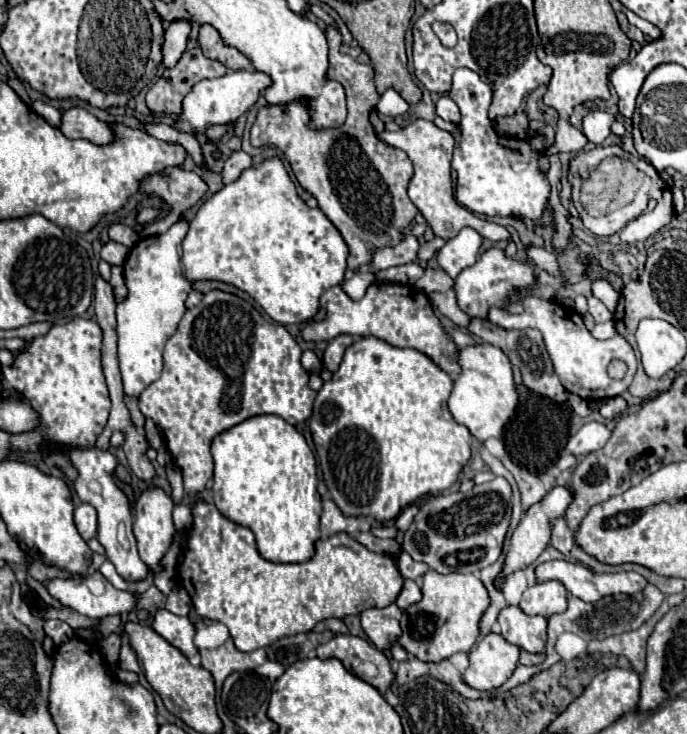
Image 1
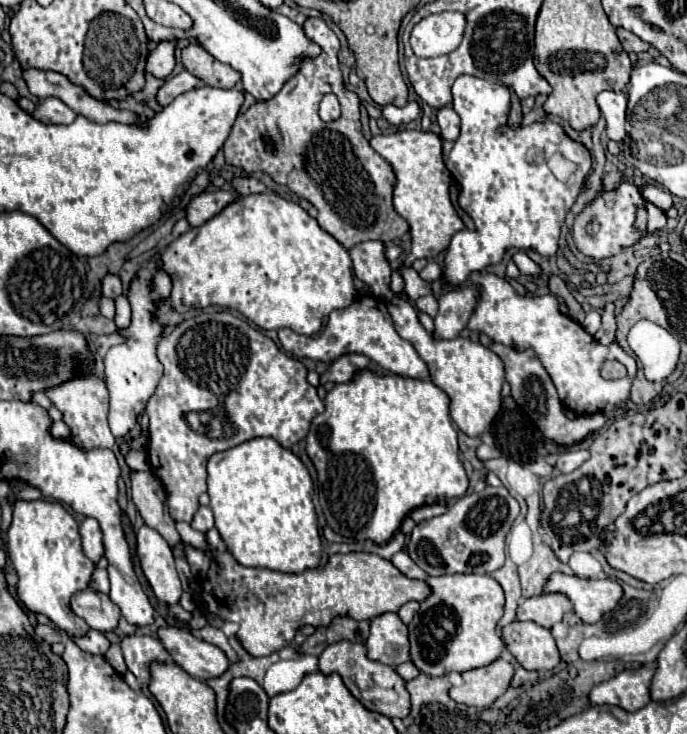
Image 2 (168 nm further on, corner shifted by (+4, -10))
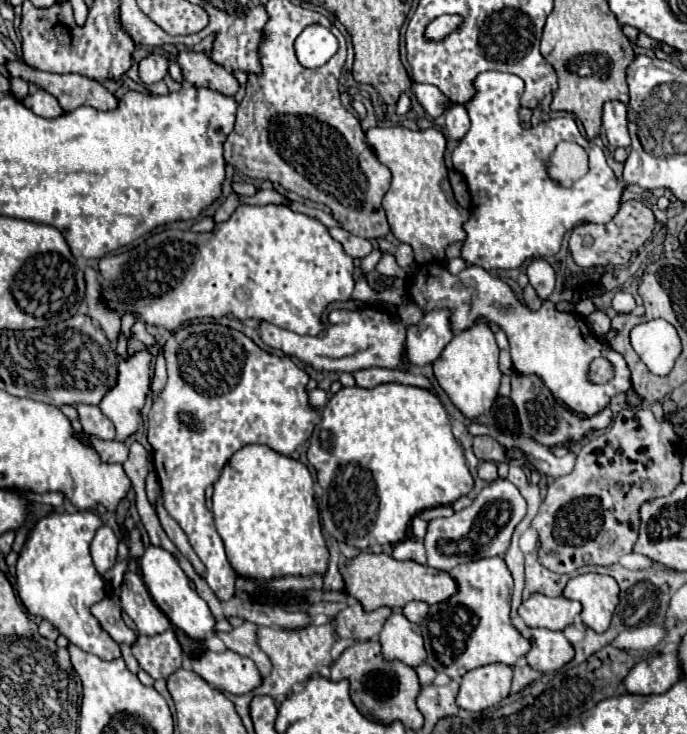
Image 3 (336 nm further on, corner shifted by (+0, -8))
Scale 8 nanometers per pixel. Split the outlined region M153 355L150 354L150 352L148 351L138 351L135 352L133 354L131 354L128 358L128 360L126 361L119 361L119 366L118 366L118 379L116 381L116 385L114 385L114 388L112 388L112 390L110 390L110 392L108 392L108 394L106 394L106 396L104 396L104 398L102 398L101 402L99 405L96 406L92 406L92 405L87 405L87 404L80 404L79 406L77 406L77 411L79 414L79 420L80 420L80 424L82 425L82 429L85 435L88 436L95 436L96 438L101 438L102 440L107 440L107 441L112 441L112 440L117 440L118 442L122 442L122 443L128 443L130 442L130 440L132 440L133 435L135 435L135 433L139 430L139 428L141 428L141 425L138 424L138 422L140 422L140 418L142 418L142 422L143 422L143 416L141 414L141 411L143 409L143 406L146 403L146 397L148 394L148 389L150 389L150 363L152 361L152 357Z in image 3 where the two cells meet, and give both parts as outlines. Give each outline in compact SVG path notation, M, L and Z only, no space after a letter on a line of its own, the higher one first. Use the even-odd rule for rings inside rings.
M138 351L133 354L131 354L126 361L119 361L118 366L118 379L116 381L116 385L114 385L114 388L102 398L99 408L100 411L104 413L104 416L106 418L109 418L112 421L112 424L115 426L115 432L116 435L114 437L114 440L117 440L118 442L122 443L128 443L130 440L132 440L133 435L141 428L141 425L138 424L140 422L140 418L142 418L143 422L143 416L141 414L141 411L143 409L143 406L146 403L146 397L148 394L148 389L150 389L150 363L152 361L153 355L150 354L148 351Z
M80 404L77 406L80 424L85 435L95 436L102 440L112 441L116 435L115 426L109 418L100 411L99 405Z

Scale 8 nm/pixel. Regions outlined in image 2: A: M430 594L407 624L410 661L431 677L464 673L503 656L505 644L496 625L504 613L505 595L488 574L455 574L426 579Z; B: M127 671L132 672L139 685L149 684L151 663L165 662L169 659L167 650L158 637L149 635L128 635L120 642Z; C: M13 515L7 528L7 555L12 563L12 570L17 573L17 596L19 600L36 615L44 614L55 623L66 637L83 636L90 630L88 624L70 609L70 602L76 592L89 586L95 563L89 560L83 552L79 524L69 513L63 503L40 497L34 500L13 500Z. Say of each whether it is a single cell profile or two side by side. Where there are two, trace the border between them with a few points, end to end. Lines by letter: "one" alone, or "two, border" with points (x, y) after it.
A: one
B: one
C: one

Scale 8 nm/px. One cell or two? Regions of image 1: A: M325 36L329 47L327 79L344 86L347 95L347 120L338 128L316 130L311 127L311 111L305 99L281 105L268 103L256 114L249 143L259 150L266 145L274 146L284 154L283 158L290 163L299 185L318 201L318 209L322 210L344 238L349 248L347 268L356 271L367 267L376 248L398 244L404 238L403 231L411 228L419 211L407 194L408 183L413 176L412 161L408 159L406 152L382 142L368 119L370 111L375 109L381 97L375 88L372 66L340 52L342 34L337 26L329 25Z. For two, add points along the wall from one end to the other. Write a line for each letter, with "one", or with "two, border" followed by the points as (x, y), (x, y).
A: one

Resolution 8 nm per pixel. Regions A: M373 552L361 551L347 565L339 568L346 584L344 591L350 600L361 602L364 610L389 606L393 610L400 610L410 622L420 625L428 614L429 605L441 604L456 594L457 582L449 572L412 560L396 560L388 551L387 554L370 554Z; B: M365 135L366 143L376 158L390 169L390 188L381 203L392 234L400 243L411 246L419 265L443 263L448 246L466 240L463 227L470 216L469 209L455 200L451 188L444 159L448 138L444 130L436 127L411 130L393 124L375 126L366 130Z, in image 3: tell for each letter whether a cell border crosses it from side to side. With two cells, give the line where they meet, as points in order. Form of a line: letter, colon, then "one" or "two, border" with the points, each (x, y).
A: two, border (428, 605), (424, 601), (413, 600), (408, 601), (399, 609)
B: one

